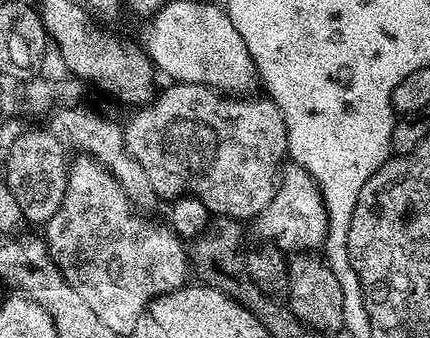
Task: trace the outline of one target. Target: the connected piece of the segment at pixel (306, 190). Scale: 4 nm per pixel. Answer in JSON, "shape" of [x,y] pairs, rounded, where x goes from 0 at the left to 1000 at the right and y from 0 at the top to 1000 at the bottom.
{"shape":[[[674,479],[653,500],[651,541],[633,598],[600,639],[588,642],[591,686],[602,713],[626,716],[665,751],[712,751],[756,725],[763,633],[740,544],[695,485]]]}

